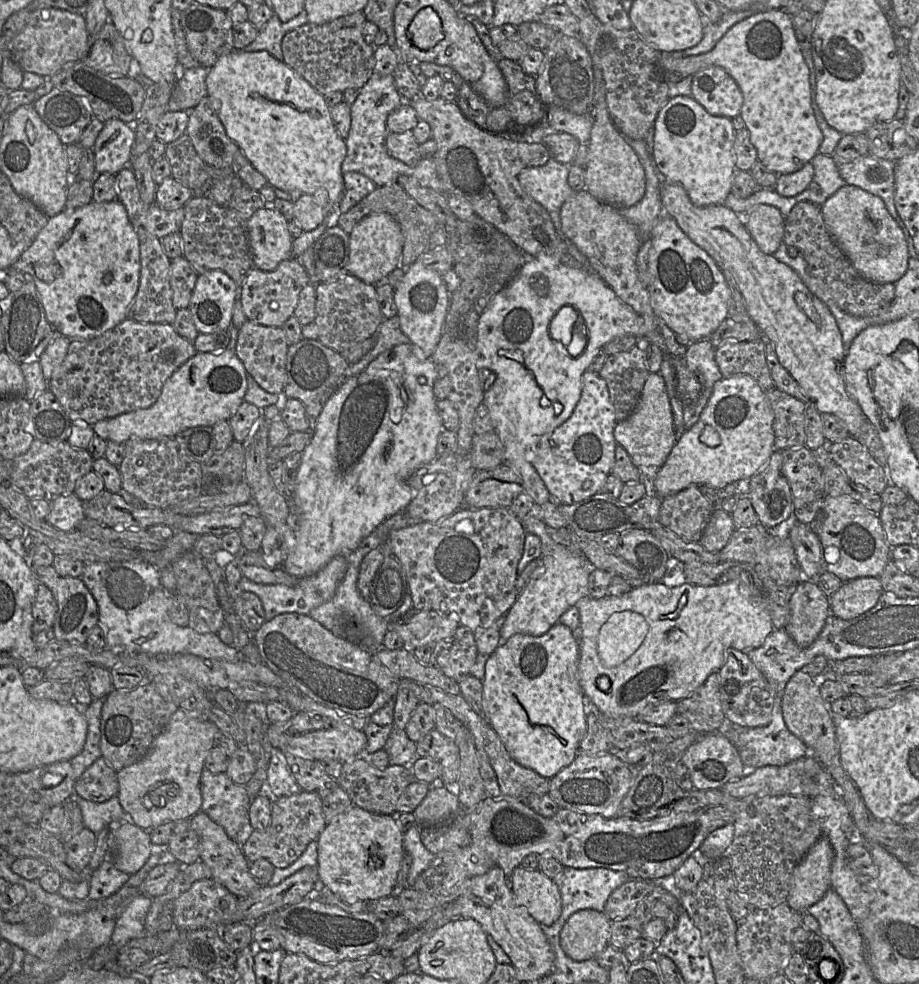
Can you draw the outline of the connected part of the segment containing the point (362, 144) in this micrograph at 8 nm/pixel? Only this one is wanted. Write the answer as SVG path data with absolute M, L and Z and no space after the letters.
M374 71L351 105L351 126L346 138L347 154L342 162L341 170L343 174L350 171L361 173L370 178L377 187L397 183L401 175L413 176L423 186L442 192L441 181L432 158L421 158L415 166L408 166L388 153L386 147L386 137L389 133L387 118L402 102L405 101L396 88L393 75L382 75Z

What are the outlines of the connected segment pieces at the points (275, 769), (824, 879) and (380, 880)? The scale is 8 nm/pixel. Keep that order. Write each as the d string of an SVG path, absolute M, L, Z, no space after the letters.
M273 748L267 770L266 793L273 799L278 799L301 791L288 770L284 755L280 750Z
M822 835L796 865L787 904L795 911L807 909L831 888L831 863L834 852L829 839Z
M353 805L327 823L317 839L318 880L344 898L370 902L397 892L397 877L406 853L396 816L369 812Z

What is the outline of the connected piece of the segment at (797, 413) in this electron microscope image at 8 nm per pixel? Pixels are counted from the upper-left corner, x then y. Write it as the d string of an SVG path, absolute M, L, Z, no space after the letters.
M776 388L766 392L773 411L774 447L778 451L805 445L805 402Z

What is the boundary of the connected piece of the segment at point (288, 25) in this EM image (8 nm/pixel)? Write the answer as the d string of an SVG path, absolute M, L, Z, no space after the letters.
M303 10L300 14L298 14L296 17L294 17L288 22L282 22L279 19L279 17L274 13L273 16L270 18L270 20L265 24L265 26L258 31L257 37L253 42L251 42L243 49L234 49L234 50L240 50L243 52L254 52L254 51L266 50L272 56L274 56L277 60L283 61L283 52L281 48L283 37L287 33L301 27L307 22L308 22L308 17L307 17L307 12L305 10Z

